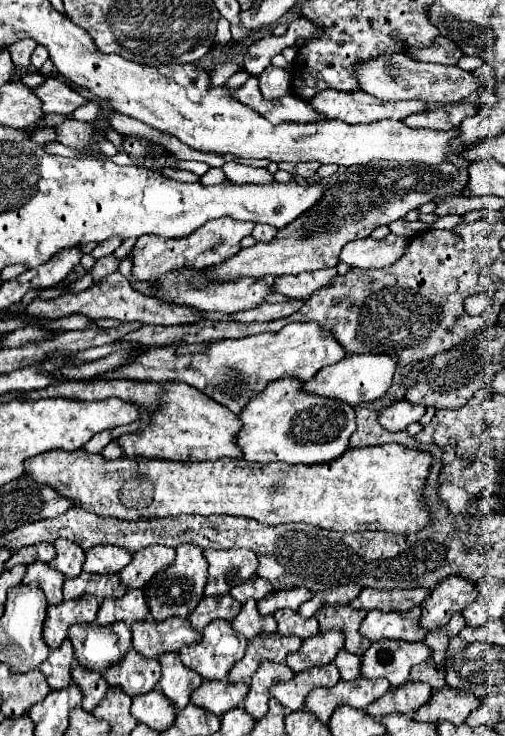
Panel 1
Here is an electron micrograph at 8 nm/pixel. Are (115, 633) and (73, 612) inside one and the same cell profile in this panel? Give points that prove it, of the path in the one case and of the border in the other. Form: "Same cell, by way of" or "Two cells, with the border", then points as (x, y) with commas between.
Two cells, with the border (67, 637), (68, 628), (71, 625), (77, 623), (89, 624), (96, 622)

